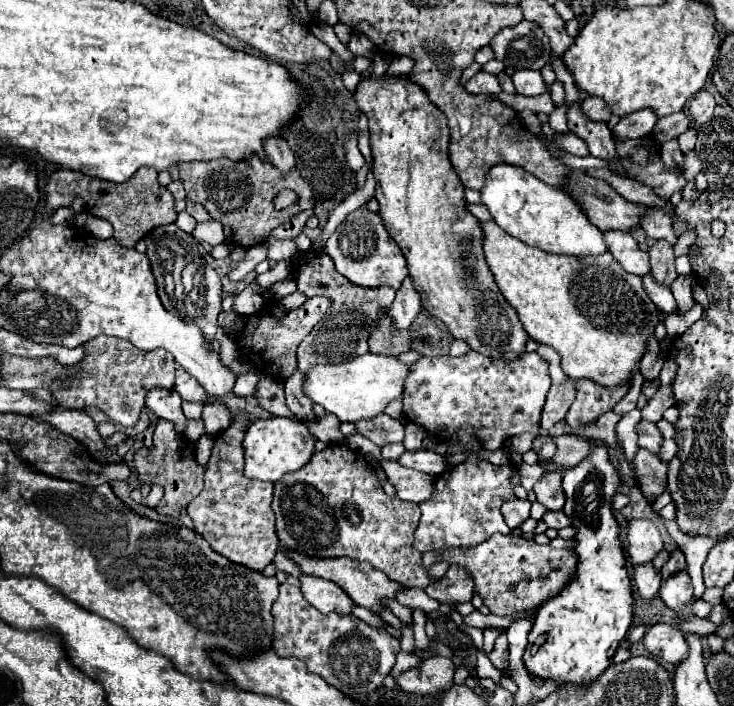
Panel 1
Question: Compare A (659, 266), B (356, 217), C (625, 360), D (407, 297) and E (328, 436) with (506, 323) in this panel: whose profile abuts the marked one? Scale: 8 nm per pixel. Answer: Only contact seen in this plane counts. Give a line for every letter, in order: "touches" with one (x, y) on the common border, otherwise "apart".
A: apart
B: touches (394, 241)
C: touches (496, 282)
D: touches (416, 290)
E: apart

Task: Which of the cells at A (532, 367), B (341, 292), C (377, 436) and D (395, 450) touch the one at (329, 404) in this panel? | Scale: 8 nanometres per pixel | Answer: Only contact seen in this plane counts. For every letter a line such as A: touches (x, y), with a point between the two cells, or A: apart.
A: touches (406, 379)
B: touches (335, 362)
C: touches (370, 418)
D: apart

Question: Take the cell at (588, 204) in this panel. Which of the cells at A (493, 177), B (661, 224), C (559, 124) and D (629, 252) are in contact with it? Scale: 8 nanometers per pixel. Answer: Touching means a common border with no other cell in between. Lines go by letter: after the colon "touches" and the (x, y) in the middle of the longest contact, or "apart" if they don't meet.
A: touches (583, 210)
B: touches (644, 216)
C: apart
D: touches (617, 230)

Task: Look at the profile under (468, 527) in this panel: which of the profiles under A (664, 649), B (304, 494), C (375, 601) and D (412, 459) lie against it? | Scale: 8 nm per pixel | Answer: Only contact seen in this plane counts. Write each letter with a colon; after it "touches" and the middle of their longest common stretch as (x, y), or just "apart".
A: apart
B: touches (415, 529)
C: apart
D: touches (446, 471)

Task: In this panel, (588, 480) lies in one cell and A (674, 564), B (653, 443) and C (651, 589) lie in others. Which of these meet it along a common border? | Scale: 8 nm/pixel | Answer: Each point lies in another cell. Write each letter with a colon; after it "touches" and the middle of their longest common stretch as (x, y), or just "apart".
A: apart
B: apart
C: touches (632, 582)

